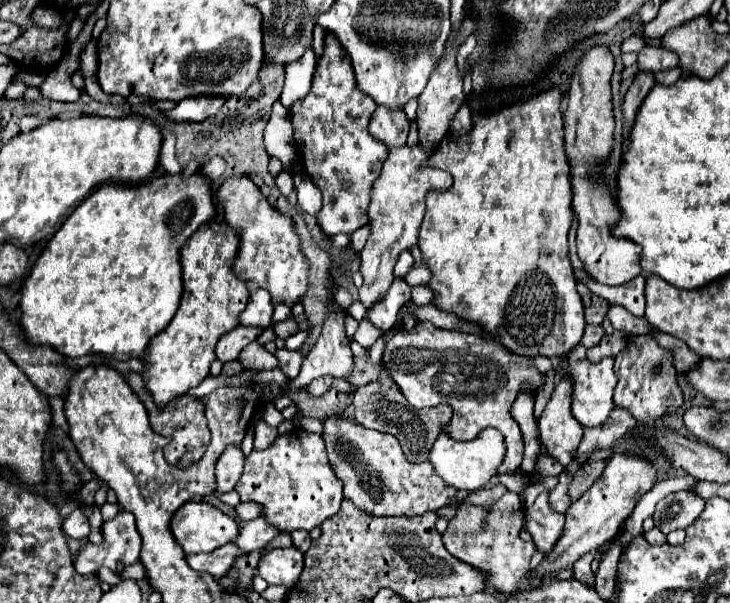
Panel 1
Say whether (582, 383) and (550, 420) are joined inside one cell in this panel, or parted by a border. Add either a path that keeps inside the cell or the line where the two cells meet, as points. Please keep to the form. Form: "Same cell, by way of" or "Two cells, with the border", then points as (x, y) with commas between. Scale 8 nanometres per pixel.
Two cells, with the border (563, 378), (569, 378), (572, 381), (571, 411), (573, 417), (575, 417), (575, 419), (577, 419), (577, 421), (579, 421), (579, 423), (584, 428)

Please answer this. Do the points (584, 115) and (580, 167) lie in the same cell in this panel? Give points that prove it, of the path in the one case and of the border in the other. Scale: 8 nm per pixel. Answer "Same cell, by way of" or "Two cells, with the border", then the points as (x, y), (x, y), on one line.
Same cell, by way of (579, 141)

